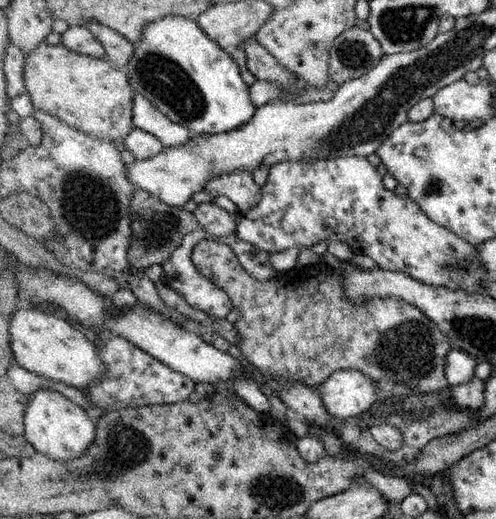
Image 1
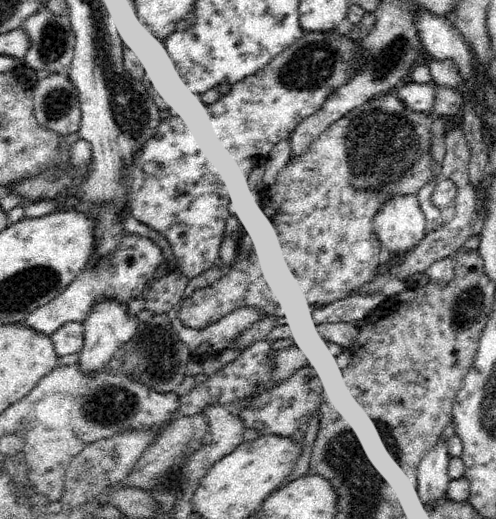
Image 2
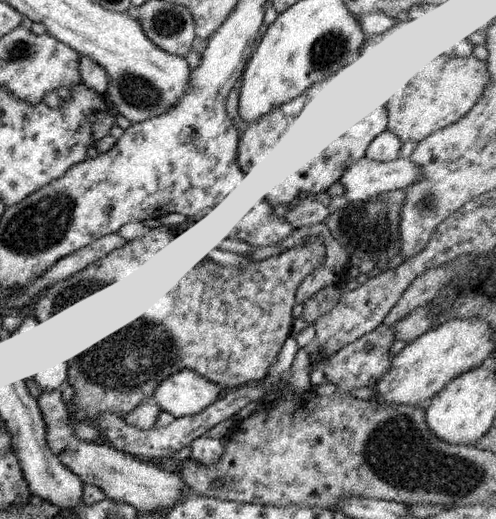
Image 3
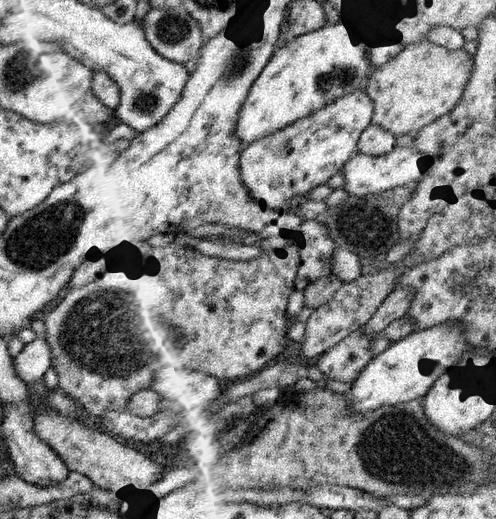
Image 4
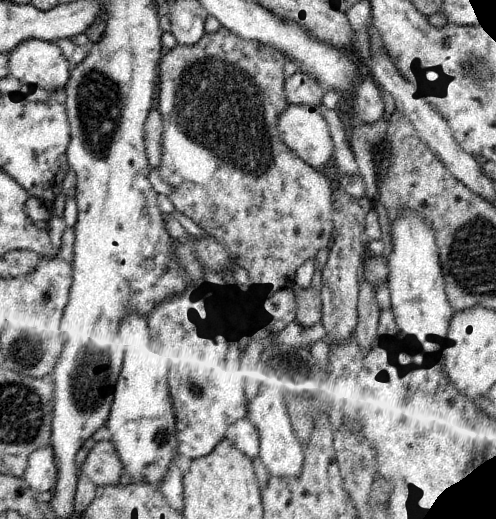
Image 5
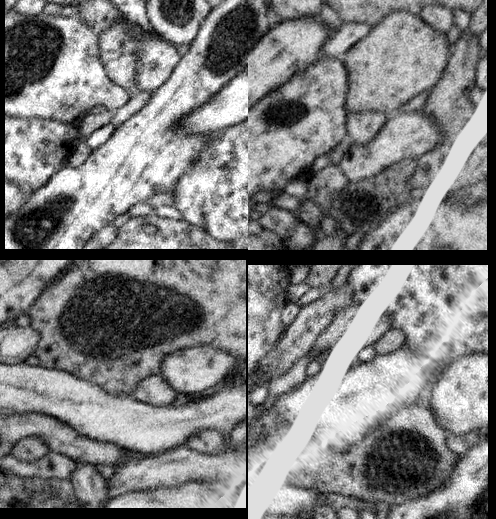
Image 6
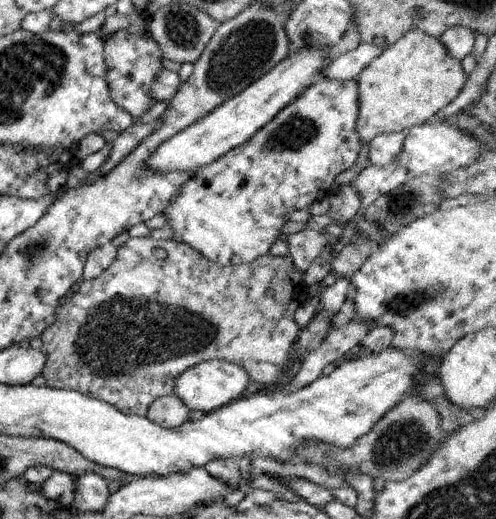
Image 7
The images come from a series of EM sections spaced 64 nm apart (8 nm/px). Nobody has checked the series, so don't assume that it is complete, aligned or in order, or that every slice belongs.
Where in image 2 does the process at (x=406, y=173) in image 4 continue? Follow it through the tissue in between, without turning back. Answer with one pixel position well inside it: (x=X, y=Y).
(x=109, y=323)

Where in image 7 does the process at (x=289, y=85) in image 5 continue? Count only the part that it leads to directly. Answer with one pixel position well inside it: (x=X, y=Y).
(x=167, y=412)

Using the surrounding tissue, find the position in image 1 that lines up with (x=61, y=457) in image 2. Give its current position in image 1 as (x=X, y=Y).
(x=27, y=180)

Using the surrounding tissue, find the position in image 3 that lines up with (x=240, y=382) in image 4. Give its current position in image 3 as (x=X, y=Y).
(x=247, y=389)

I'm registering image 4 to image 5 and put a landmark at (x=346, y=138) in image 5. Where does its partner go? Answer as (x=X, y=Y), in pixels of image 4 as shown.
(x=220, y=421)

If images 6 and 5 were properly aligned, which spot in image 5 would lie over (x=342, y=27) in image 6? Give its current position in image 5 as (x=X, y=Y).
(x=160, y=481)

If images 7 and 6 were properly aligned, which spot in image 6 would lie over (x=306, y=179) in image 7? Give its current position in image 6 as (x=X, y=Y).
(x=291, y=159)

